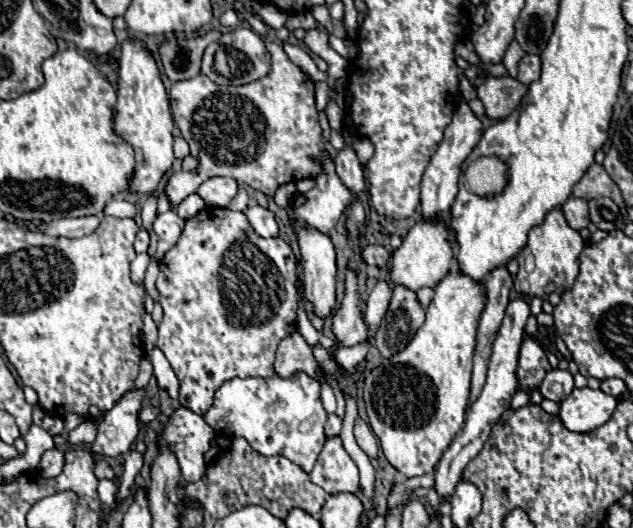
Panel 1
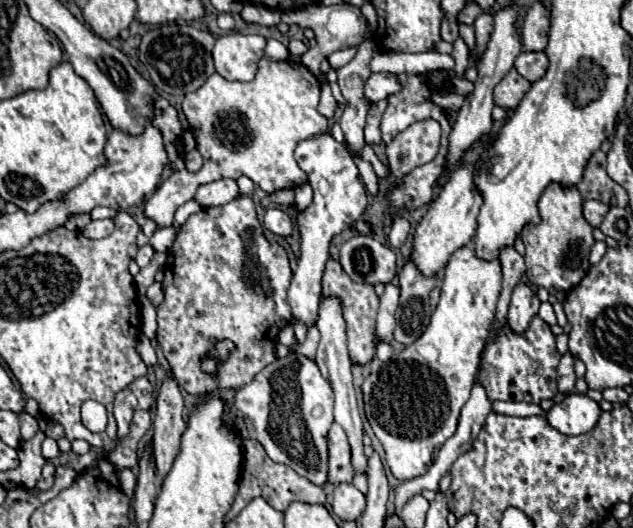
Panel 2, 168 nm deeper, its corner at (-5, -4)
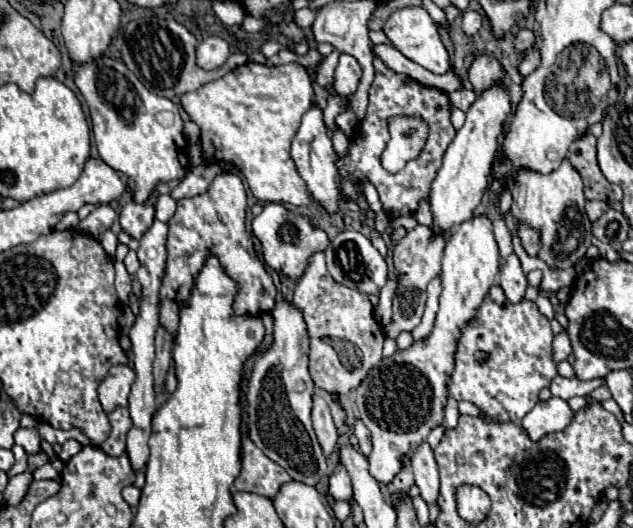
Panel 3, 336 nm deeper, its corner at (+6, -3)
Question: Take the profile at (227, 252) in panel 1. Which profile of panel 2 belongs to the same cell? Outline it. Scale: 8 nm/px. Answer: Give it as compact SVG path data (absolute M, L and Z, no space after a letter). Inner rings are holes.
M238 194L234 200L222 206L200 208L200 212L192 214L176 234L172 248L168 250L166 266L164 266L164 302L158 306L158 344L164 350L166 360L184 388L192 396L204 396L216 390L242 388L252 382L252 378L268 364L276 360L274 344L278 332L290 324L292 312L286 300L286 292L290 286L292 270L288 262L286 250L268 242L264 236L264 228L256 218L256 206L250 196ZM228 338L236 344L236 350L228 356L224 364L218 366L216 376L208 376L200 370L200 358L212 348L212 342Z

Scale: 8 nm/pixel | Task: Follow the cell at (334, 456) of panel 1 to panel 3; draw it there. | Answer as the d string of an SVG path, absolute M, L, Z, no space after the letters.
M321 395L313 397L313 429L317 433L323 453L329 457L337 447L337 429L333 425L327 401Z

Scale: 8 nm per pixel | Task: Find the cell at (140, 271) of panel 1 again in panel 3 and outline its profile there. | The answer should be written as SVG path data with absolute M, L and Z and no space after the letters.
M107 230L104 233L100 234L97 239L101 243L105 252L110 257L113 257L118 245L117 236L111 230Z

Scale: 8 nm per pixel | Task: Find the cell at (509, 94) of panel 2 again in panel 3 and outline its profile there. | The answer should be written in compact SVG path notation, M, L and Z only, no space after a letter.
M475 55L475 61L469 67L467 75L477 95L481 95L485 89L489 89L495 83L505 81L503 65L495 57L489 57L489 55Z

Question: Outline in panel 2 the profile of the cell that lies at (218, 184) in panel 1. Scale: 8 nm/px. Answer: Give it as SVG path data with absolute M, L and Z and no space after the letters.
M222 178L222 180L216 180L216 182L200 186L196 190L194 200L202 208L208 208L208 206L222 206L222 204L230 202L236 196L238 196L238 184L236 184L236 180Z

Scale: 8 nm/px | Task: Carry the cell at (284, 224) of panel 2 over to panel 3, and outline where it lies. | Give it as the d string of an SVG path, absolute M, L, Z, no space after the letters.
M265 203L263 211L253 219L251 223L255 237L263 245L263 259L269 267L281 271L289 279L301 277L303 271L307 269L307 261L315 251L321 251L329 245L327 235L313 227L305 217L289 213L281 203Z

